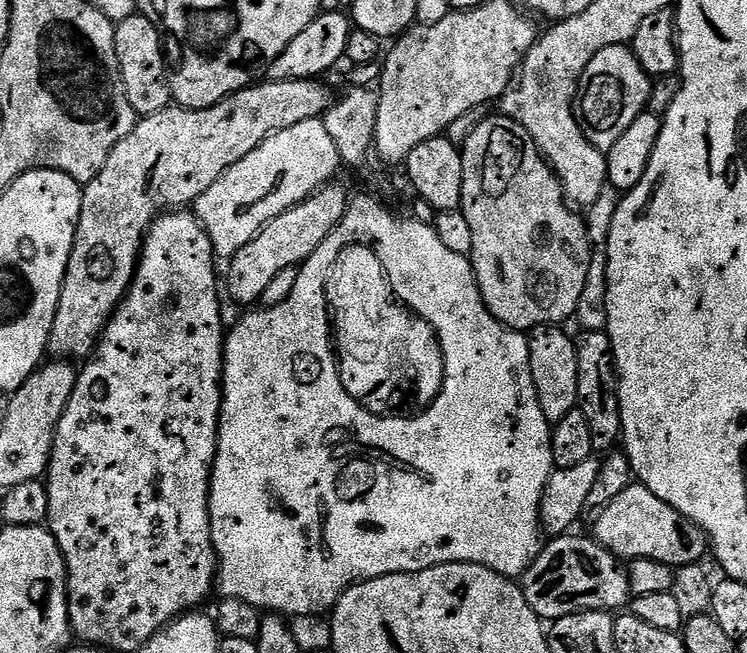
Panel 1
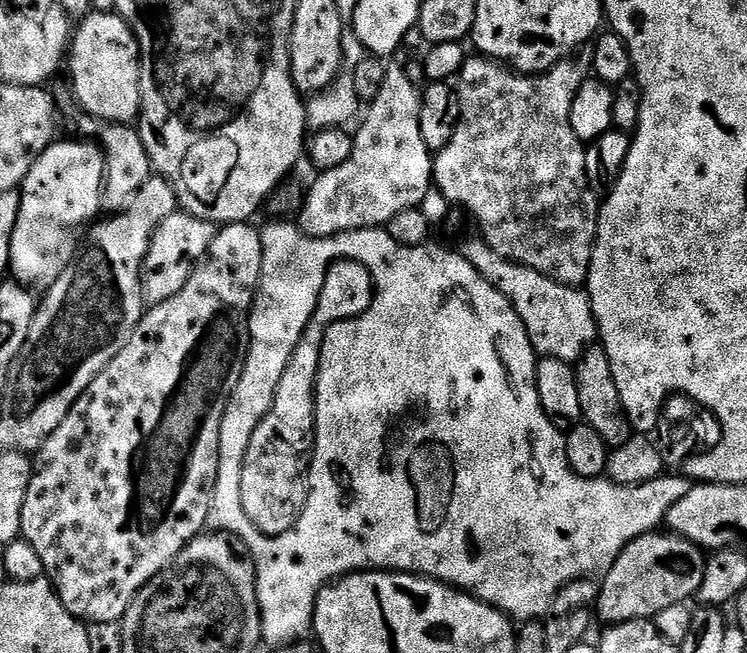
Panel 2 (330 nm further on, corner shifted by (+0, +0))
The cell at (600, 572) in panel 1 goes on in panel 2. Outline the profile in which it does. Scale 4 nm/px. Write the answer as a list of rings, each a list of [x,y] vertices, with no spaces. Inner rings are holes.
[[[657,530],[639,536],[603,573],[604,585],[599,585],[596,594],[595,615],[604,626],[631,620],[651,621],[662,610],[691,601],[702,586],[707,566],[705,549],[671,531]]]

